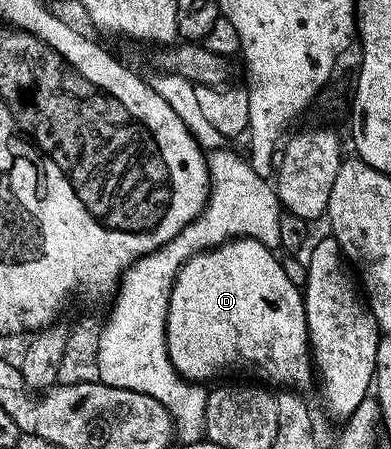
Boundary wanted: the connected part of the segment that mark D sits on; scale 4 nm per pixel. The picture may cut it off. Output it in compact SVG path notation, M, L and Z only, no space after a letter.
M227 240L221 244L219 248L210 248L207 252L199 252L198 255L192 257L182 269L178 271L176 282L172 286L172 294L170 295L170 309L166 315L166 345L168 346L168 354L174 369L180 373L186 380L191 382L207 382L214 376L214 372L246 372L250 371L255 376L255 381L265 382L267 385L282 384L287 389L306 390L316 376L315 369L312 367L312 353L310 351L310 335L308 334L308 326L306 325L306 311L304 310L304 292L303 289L297 288L289 280L282 269L282 260L274 257L275 253L271 249L266 248L260 242L255 240Z

